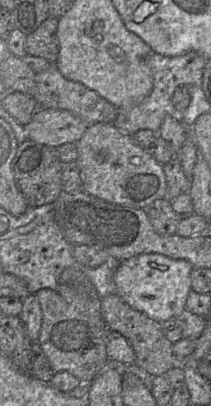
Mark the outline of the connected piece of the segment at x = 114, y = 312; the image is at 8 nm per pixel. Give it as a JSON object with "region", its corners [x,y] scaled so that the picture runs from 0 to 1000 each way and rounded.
{"region":[[[526,722],[479,739],[479,776],[526,815],[573,823],[626,852],[640,892],[664,909],[720,929],[777,924],[815,906],[863,906],[877,882],[839,882],[815,865],[815,845],[768,818],[758,796],[607,754],[550,722]]]}

